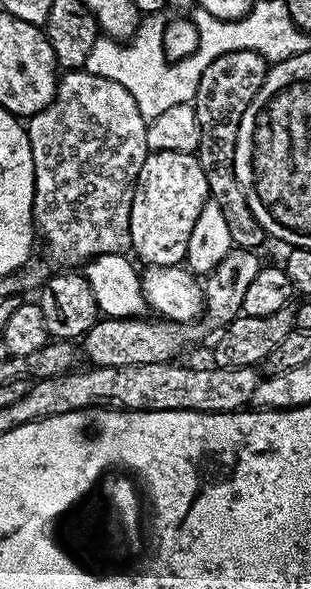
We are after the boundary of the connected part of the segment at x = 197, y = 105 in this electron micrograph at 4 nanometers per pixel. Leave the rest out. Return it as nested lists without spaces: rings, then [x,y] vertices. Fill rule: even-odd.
[[[255,51],[224,53],[216,57],[208,69],[204,69],[200,85],[196,85],[193,101],[196,121],[200,125],[200,145],[196,154],[208,181],[210,198],[216,201],[216,205],[220,205],[224,221],[228,221],[228,233],[232,233],[234,247],[247,249],[261,248],[261,243],[267,242],[268,236],[260,221],[256,221],[256,217],[252,217],[246,208],[244,189],[240,189],[240,181],[236,181],[236,137],[244,109],[248,109],[252,97],[256,97],[260,85],[264,85],[267,70],[268,60]]]

